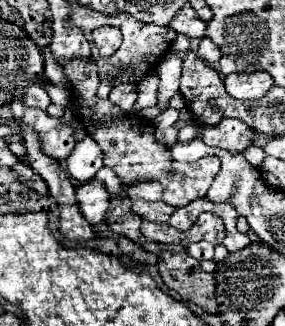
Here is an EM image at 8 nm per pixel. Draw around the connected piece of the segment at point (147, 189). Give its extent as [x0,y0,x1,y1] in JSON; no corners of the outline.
[127,181,161,201]

